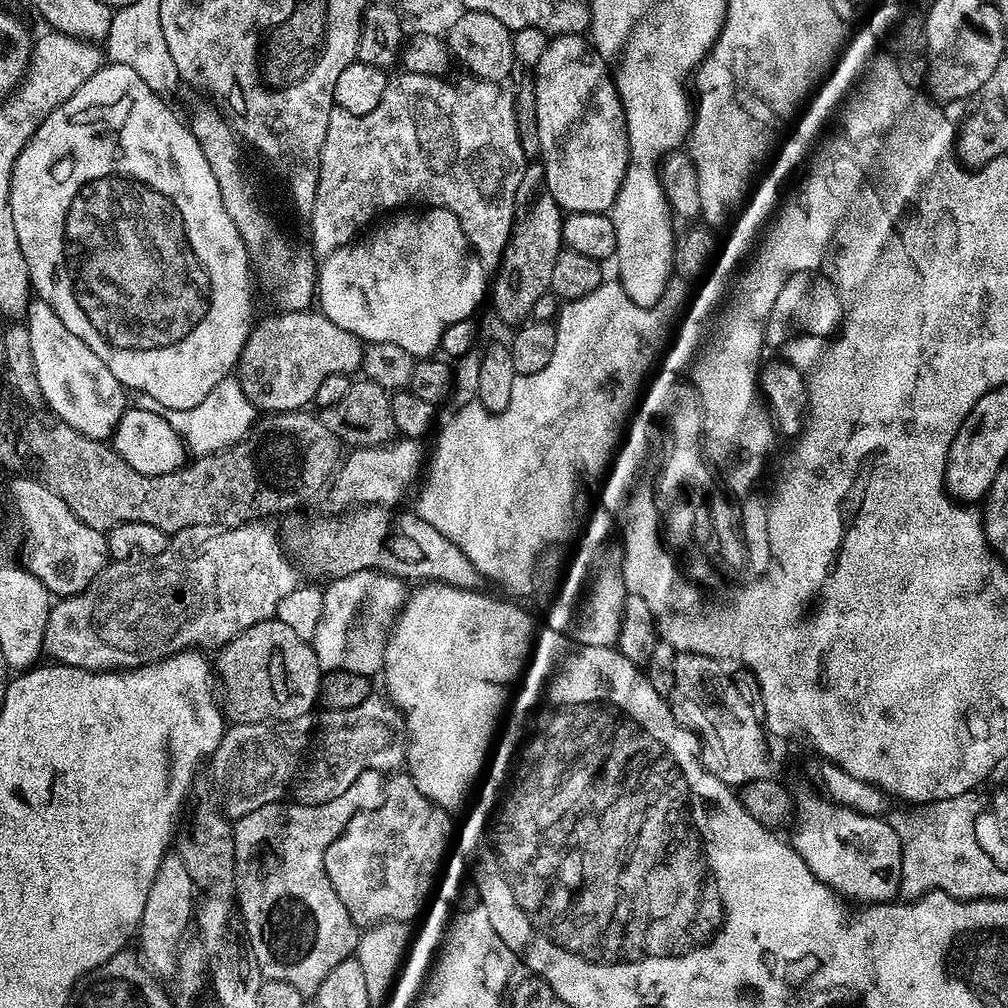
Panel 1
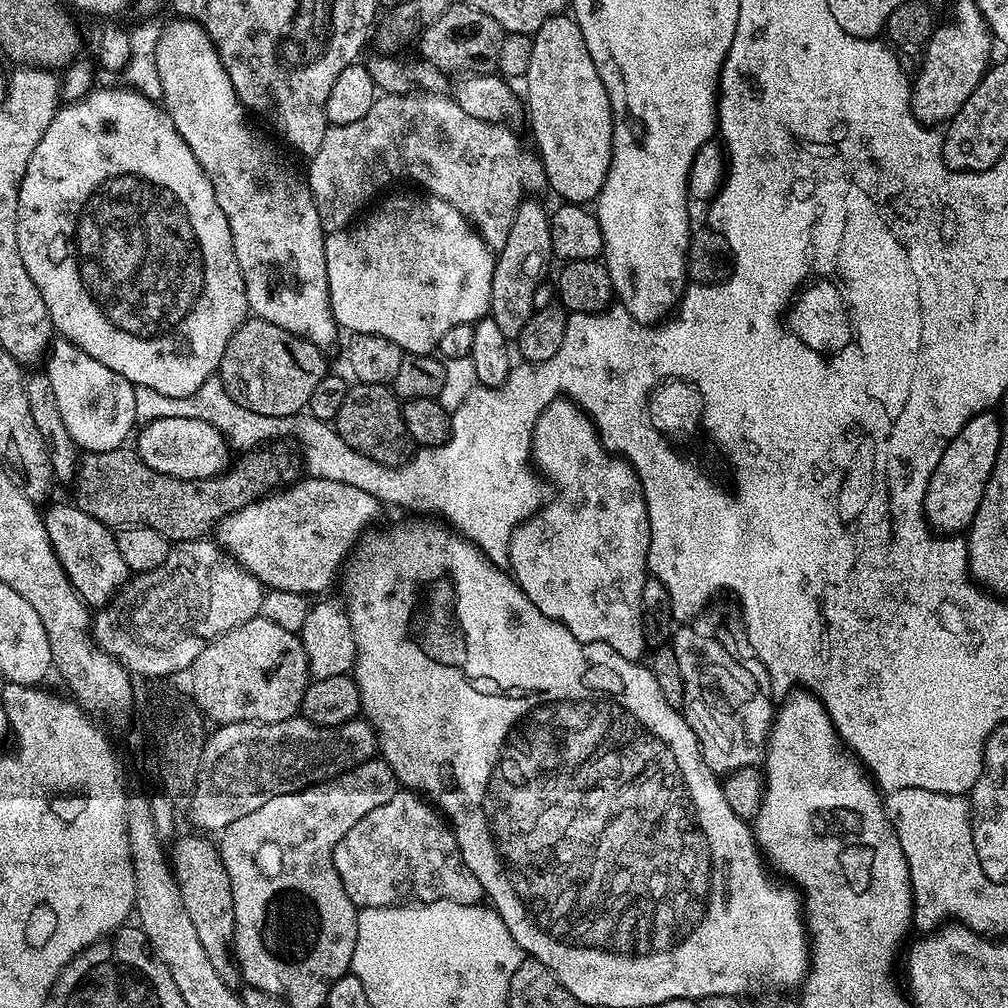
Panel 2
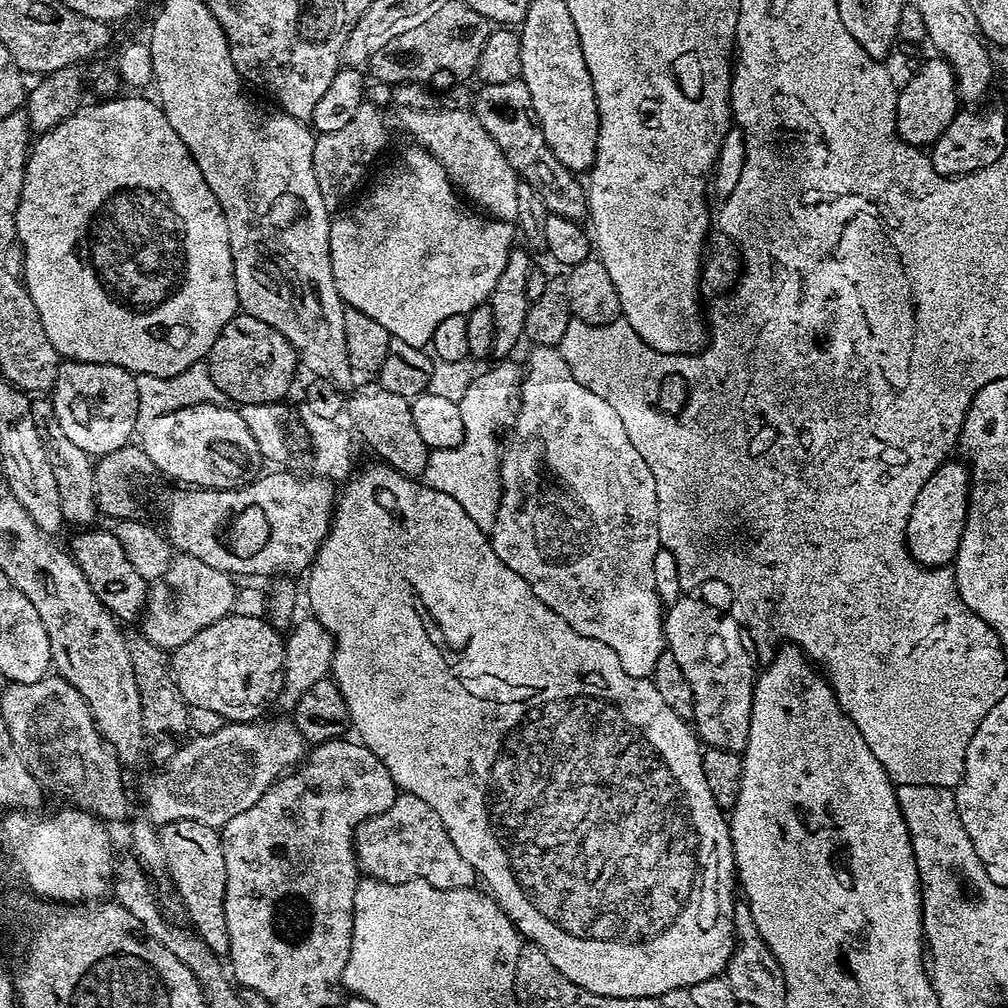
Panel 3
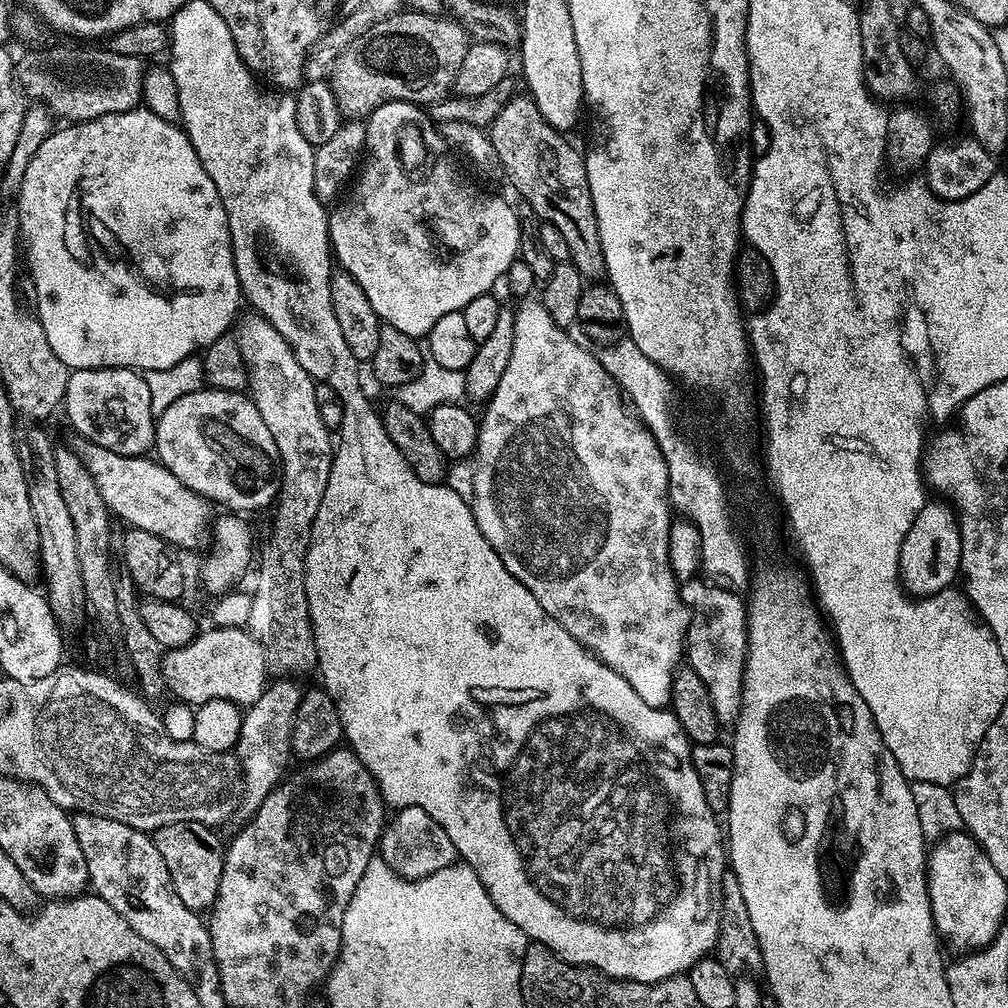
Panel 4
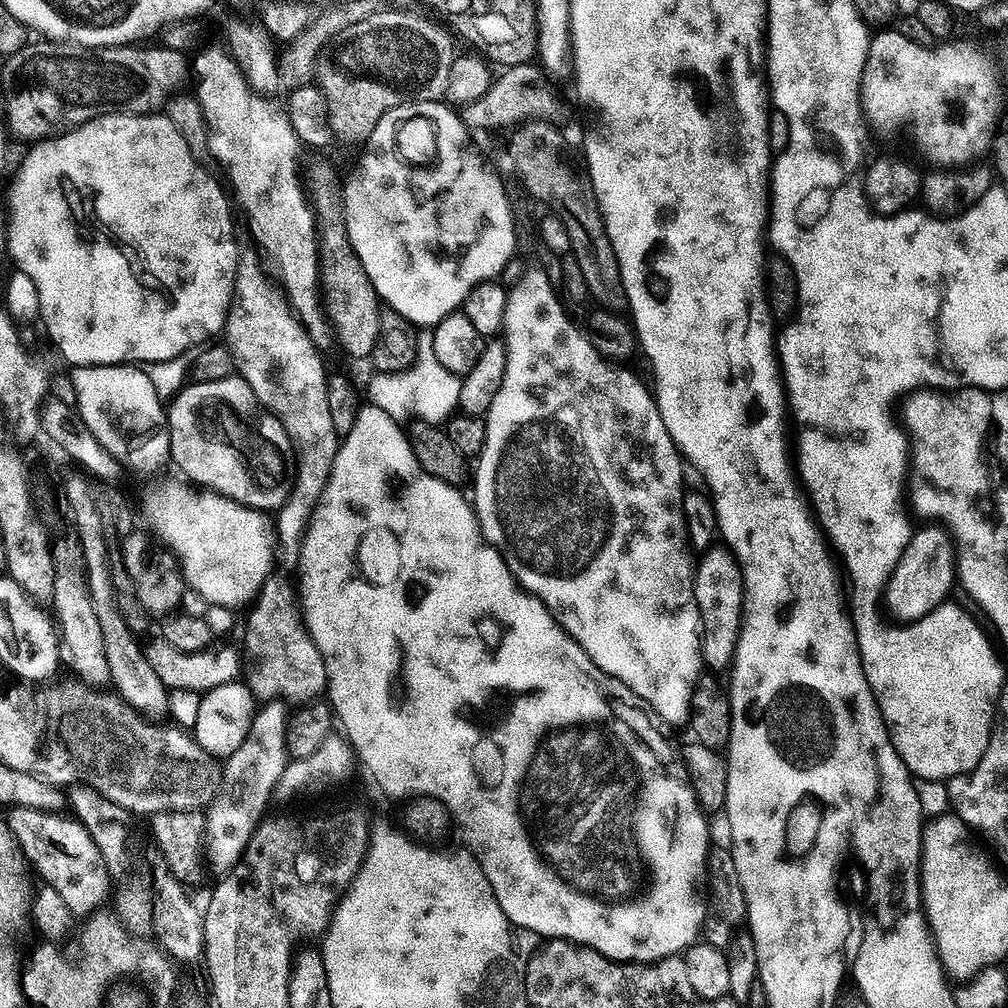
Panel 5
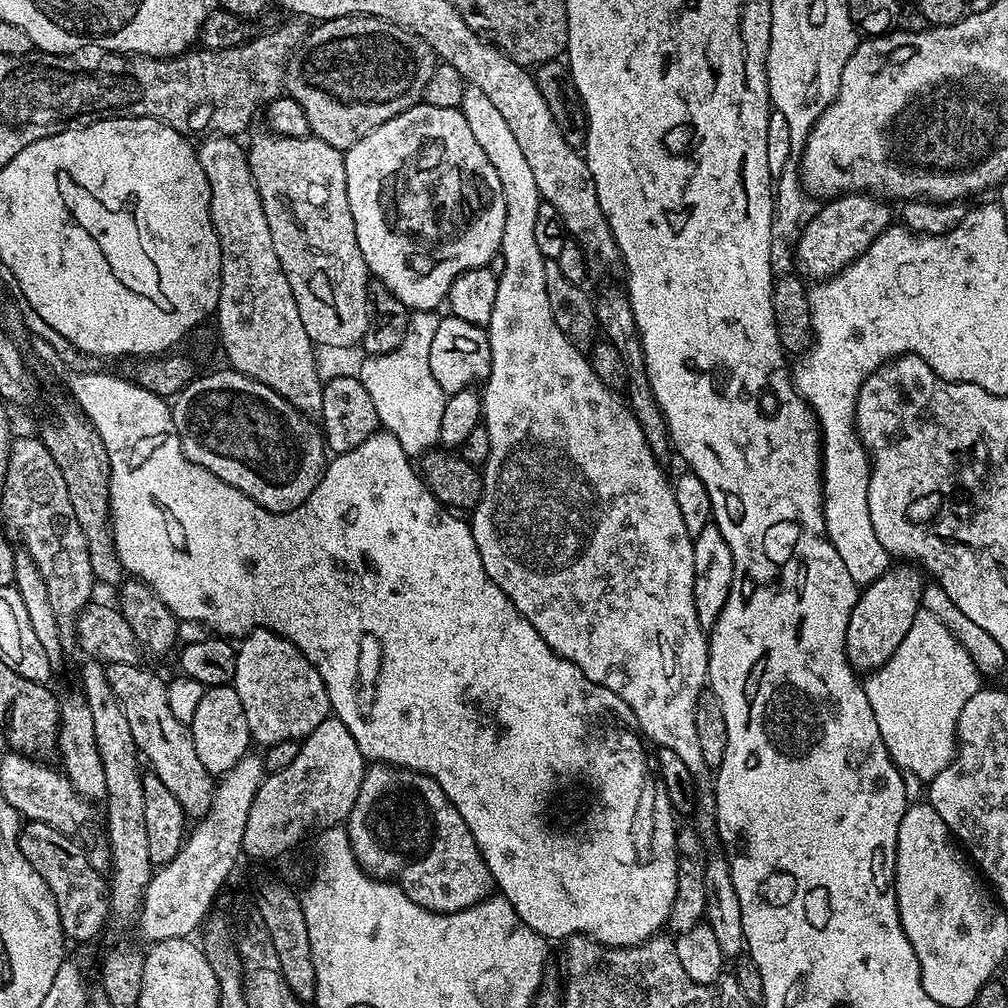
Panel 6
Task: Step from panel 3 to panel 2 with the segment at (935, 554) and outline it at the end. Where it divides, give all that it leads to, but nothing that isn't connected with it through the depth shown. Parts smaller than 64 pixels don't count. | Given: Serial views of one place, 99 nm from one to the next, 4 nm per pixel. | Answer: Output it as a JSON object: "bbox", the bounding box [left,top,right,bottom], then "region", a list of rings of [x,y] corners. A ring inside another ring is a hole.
{"bbox":[924,410,1001,534],"region":[[[985,410],[977,416],[972,416],[962,430],[946,446],[942,458],[938,458],[938,466],[934,466],[930,482],[924,495],[924,519],[929,528],[940,534],[960,534],[972,527],[972,519],[978,510],[978,502],[982,502],[982,494],[986,490],[986,482],[992,477],[992,468],[996,464],[1000,449],[1001,417],[995,416],[995,411]]]}

